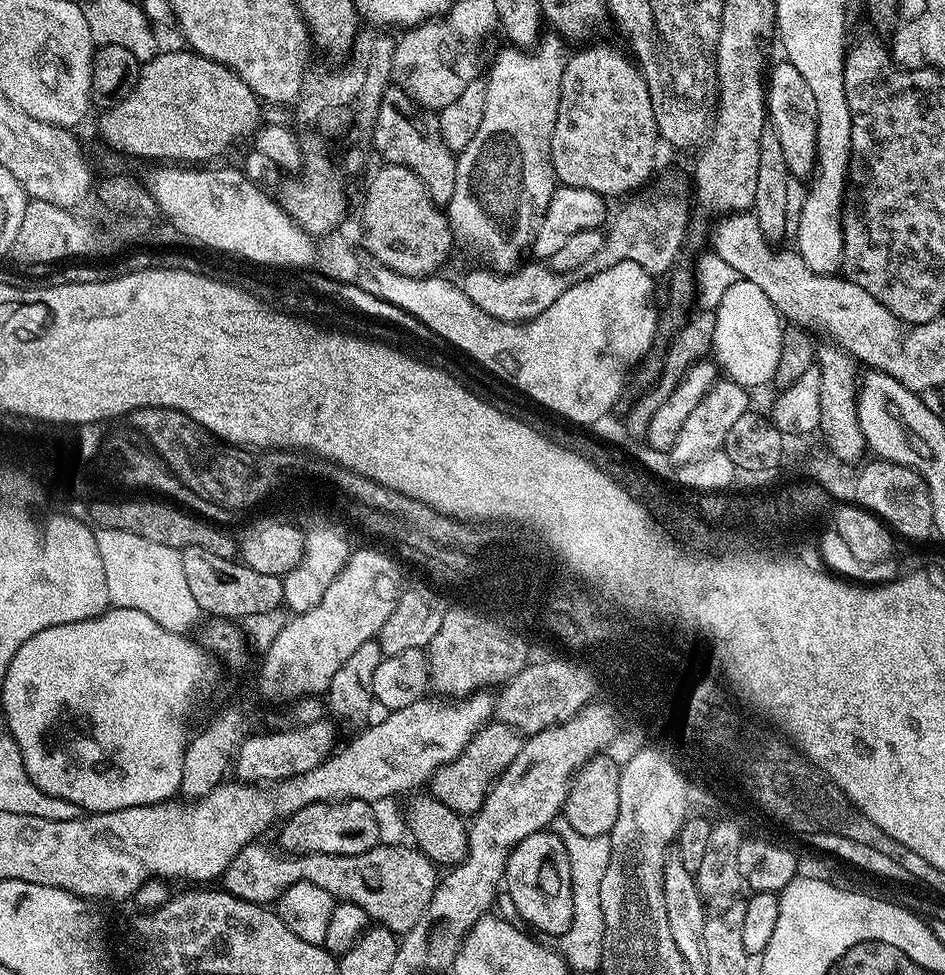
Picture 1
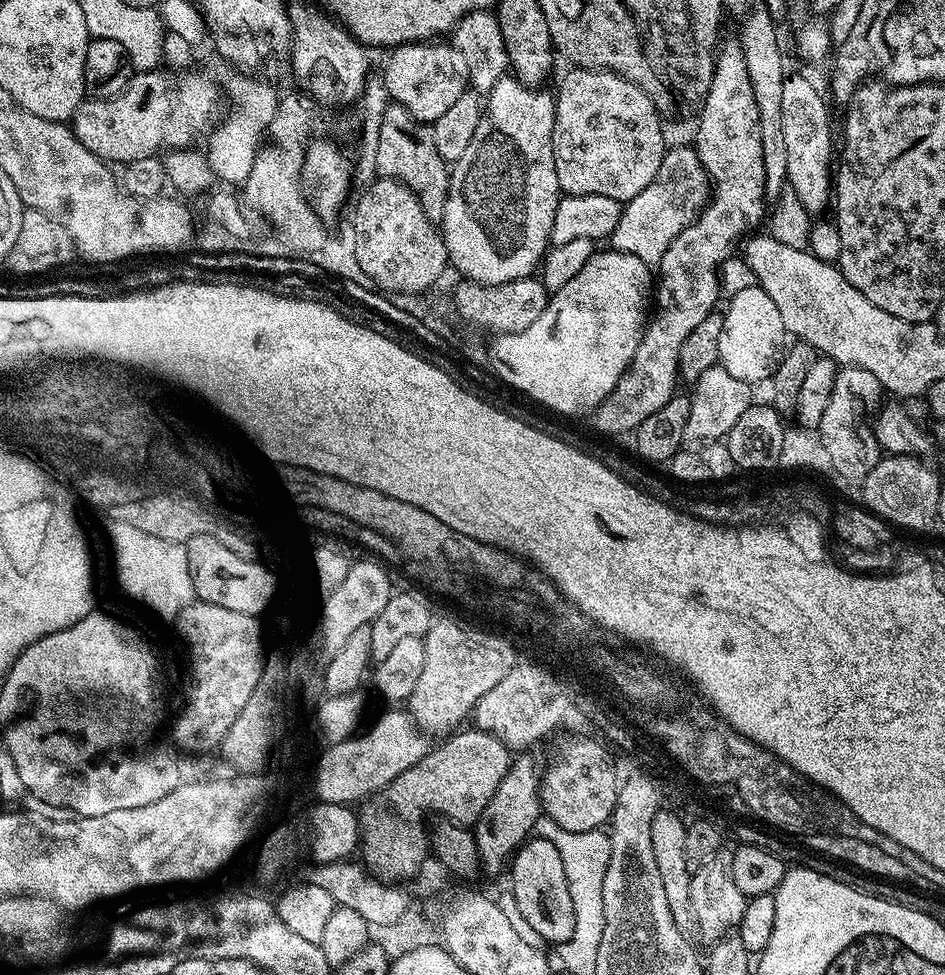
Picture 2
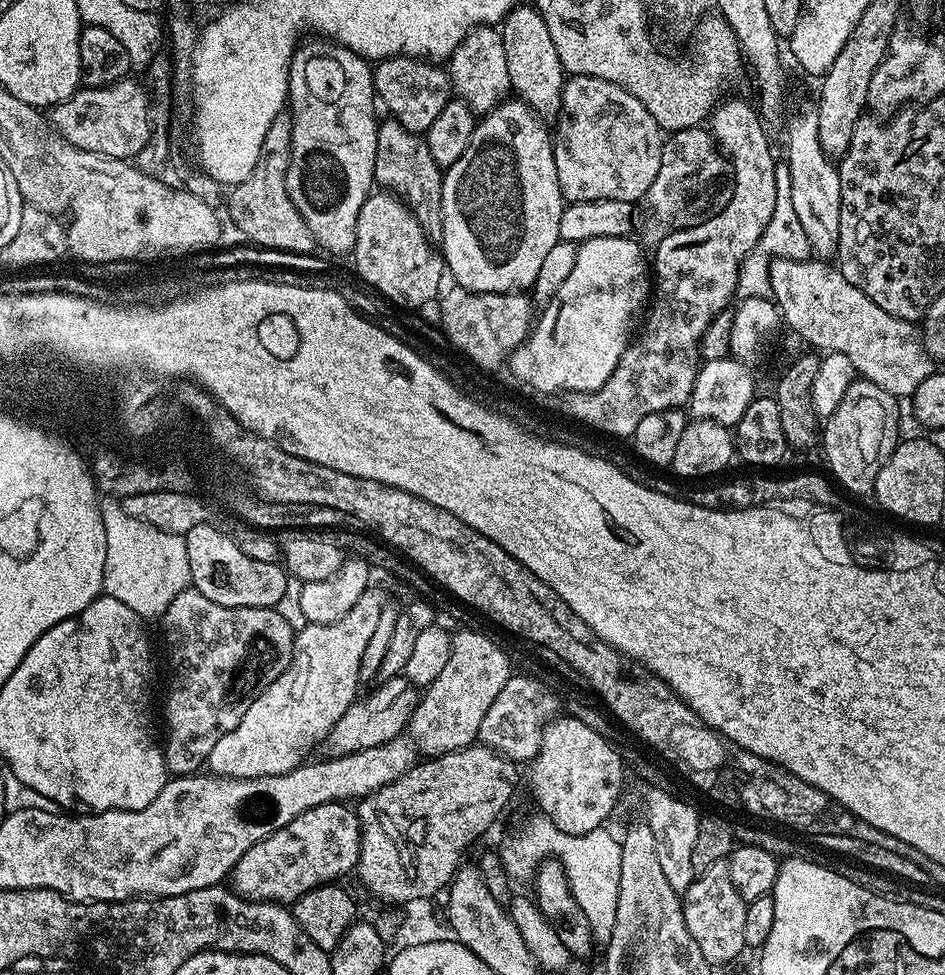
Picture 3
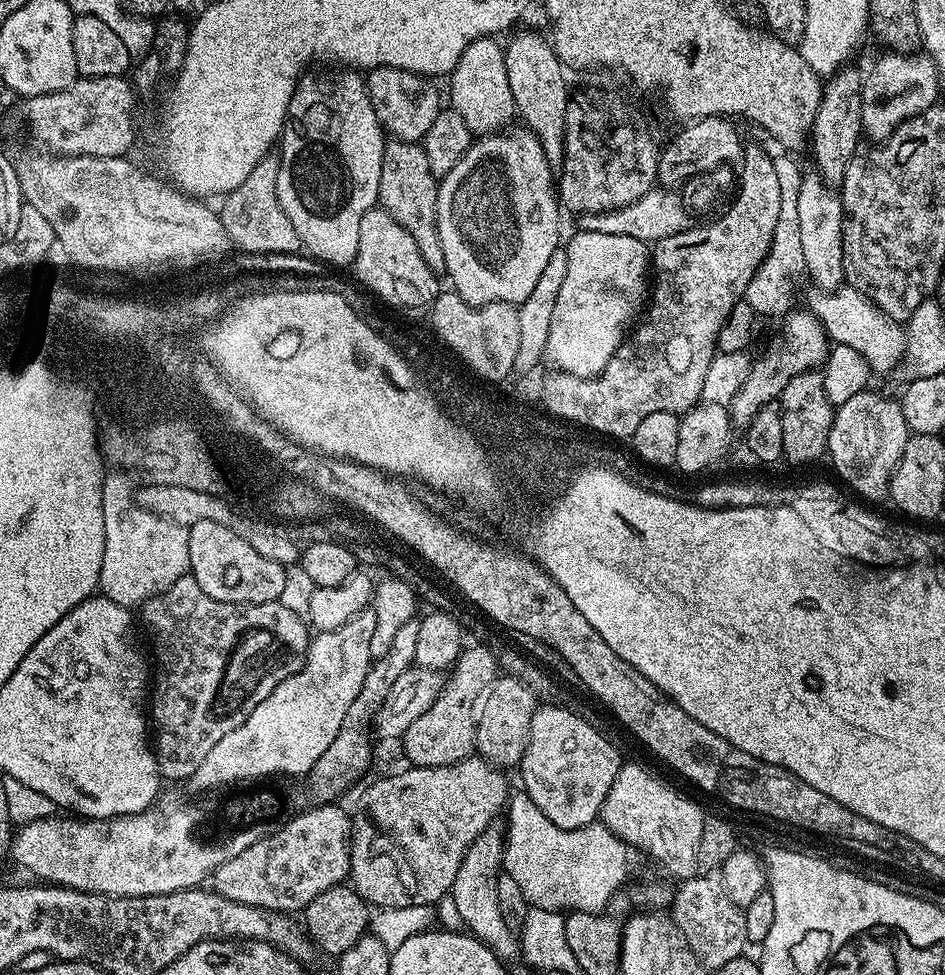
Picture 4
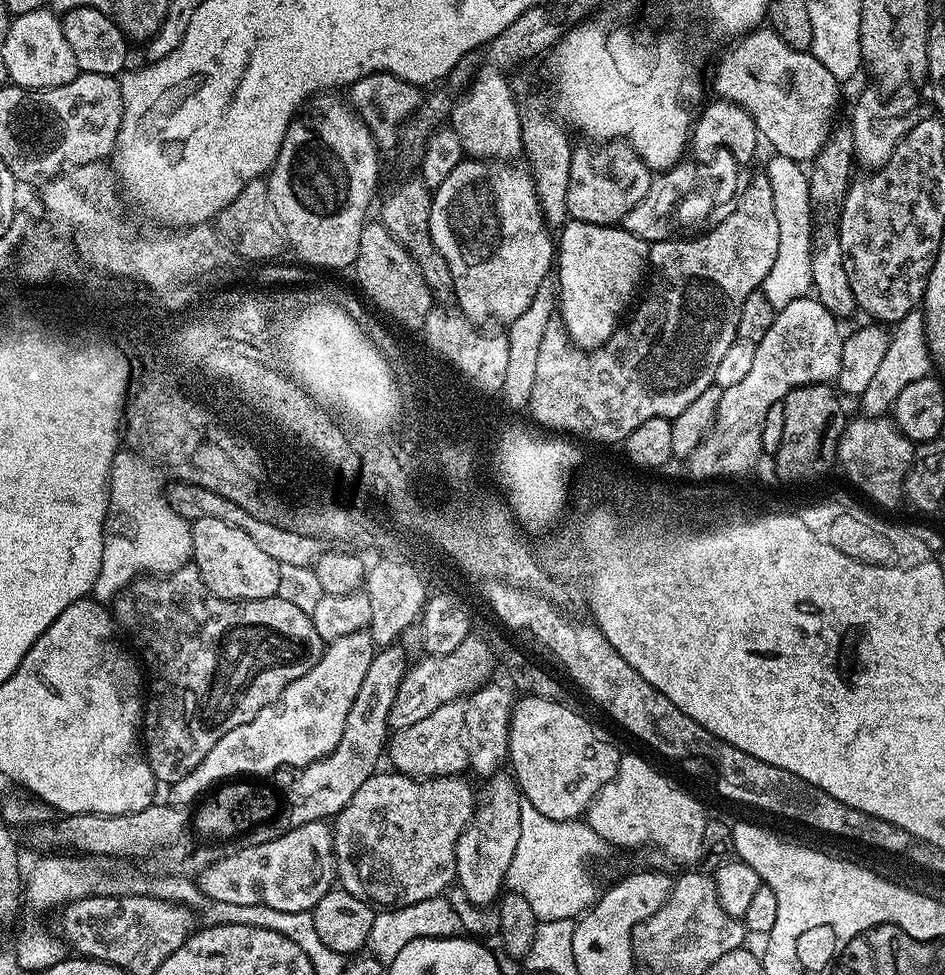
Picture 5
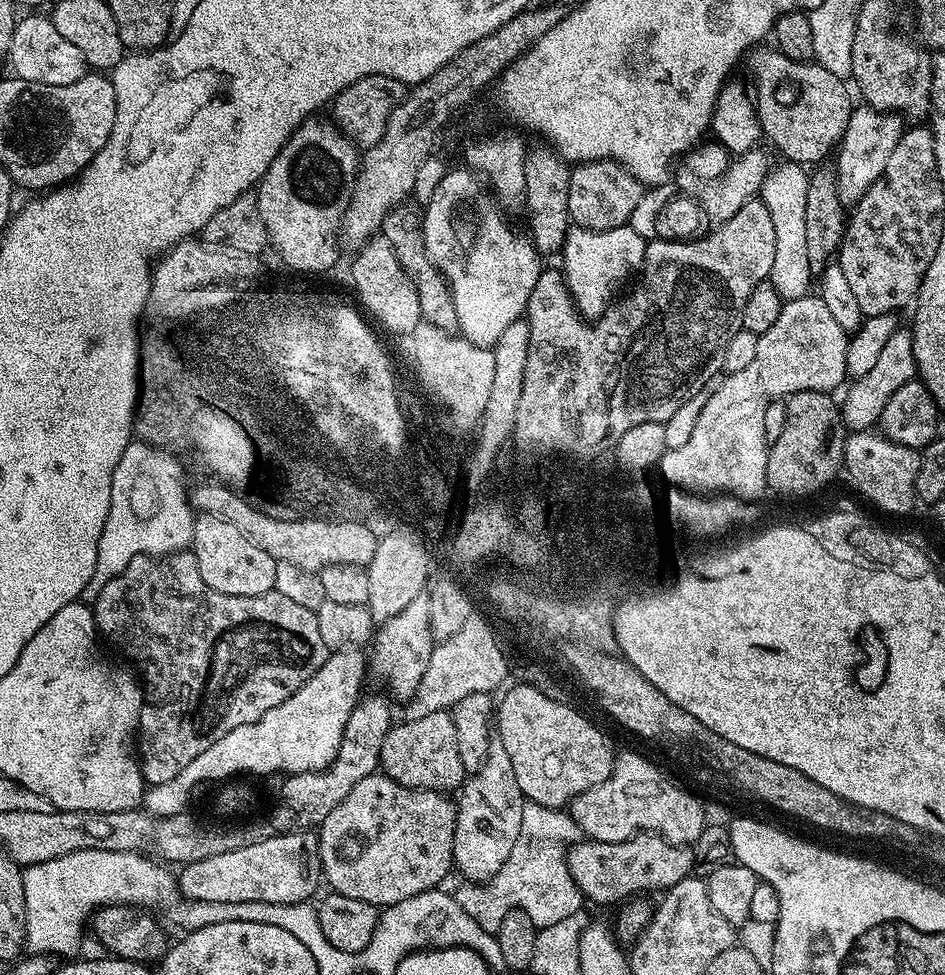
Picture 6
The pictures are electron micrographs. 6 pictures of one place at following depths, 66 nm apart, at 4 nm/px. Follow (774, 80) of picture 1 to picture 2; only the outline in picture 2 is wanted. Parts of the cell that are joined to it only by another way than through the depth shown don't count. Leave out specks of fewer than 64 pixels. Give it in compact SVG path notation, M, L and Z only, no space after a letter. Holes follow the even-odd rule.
M785 75L782 86L782 135L786 145L786 174L787 187L794 190L798 202L802 204L809 214L820 212L829 207L834 196L834 148L832 152L832 130L828 126L828 106L824 96L804 76Z

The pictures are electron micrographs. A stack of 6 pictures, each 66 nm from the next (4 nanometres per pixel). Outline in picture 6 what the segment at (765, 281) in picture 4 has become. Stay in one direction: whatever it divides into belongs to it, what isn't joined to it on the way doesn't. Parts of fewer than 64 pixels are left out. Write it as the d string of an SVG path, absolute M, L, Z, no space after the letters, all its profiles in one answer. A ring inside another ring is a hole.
M780 162L761 183L758 198L770 210L774 222L774 266L770 283L785 302L809 295L814 284L814 273L806 262L806 186L809 173L801 165Z

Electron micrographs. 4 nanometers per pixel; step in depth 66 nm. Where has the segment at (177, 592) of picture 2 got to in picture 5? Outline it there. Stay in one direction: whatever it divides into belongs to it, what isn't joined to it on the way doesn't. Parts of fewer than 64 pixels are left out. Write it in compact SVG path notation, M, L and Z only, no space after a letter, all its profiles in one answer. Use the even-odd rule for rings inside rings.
M117 451L108 479L108 513L104 519L102 570L94 582L91 595L101 602L111 602L137 579L138 574L167 576L189 563L192 558L192 526L169 506L165 481L160 481L157 465L133 451Z

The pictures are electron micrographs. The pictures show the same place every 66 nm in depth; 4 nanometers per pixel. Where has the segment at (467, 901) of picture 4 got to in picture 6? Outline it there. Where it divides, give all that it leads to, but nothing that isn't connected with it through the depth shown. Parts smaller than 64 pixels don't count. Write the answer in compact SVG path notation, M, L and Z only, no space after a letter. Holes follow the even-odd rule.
M493 738L488 747L486 762L482 770L471 773L462 785L464 797L456 804L456 829L454 830L454 846L452 847L452 863L455 871L461 872L468 882L487 882L502 870L506 858L510 858L510 850L520 843L522 830L522 806L526 803L522 790L518 786L518 778L514 778L514 765L510 763L510 754L501 746L499 739Z

